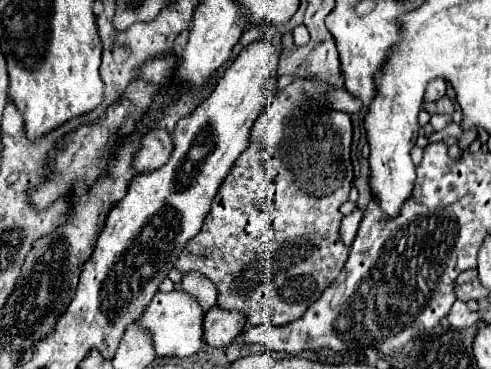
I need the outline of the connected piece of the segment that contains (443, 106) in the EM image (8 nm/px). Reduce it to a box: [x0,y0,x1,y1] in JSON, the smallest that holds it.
[427,97,455,115]

